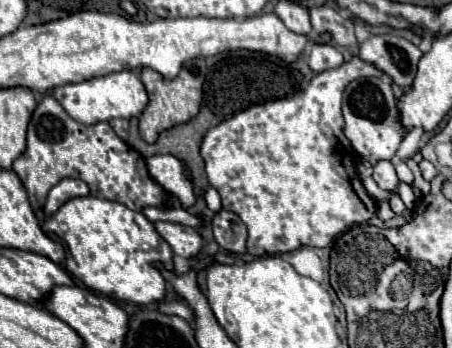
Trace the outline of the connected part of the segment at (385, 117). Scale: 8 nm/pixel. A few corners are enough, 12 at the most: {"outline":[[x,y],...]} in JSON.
{"outline":[[392,81],[344,91],[344,135],[372,165],[396,155],[402,127]]}

